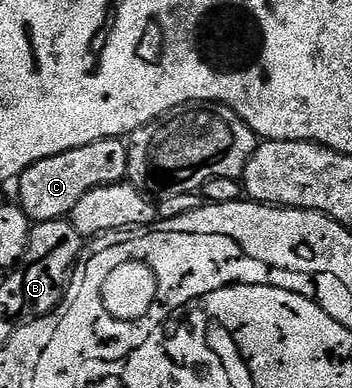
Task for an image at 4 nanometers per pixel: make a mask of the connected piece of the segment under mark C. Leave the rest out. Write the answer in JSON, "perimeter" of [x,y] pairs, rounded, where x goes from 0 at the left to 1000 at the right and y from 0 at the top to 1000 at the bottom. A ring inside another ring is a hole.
{"perimeter":[[[347,356],[278,358],[253,374],[230,374],[219,384],[196,384],[185,394],[162,394],[162,405],[128,405],[54,454],[51,531],[88,567],[91,577],[190,564],[202,541],[253,497],[278,482],[347,472],[361,461],[366,394],[361,369]]]}

